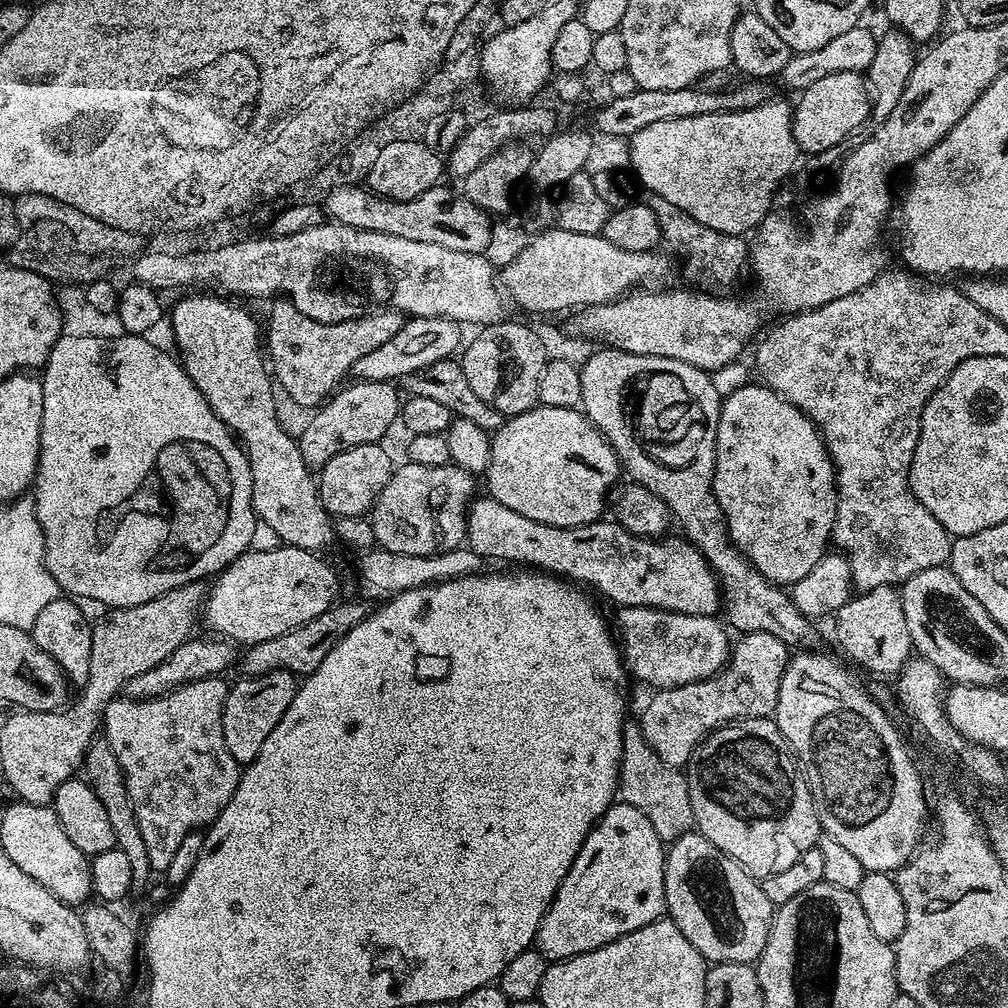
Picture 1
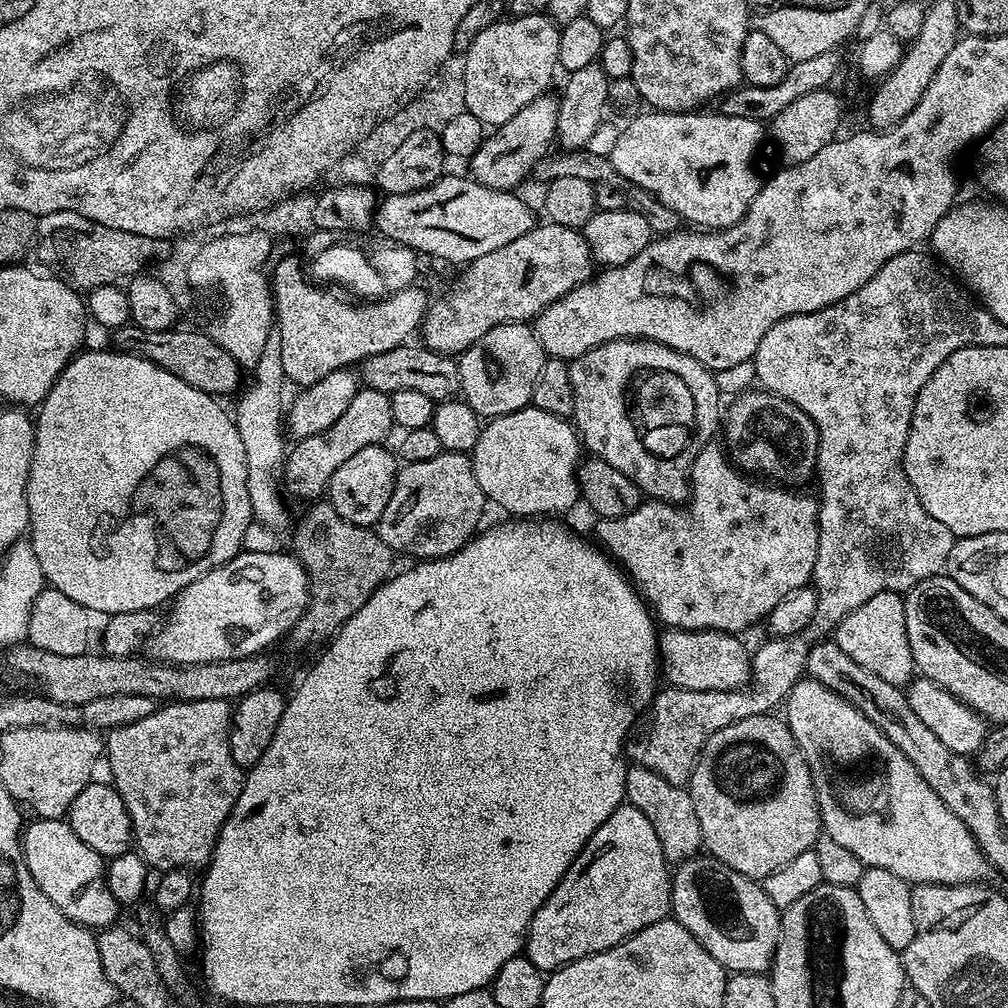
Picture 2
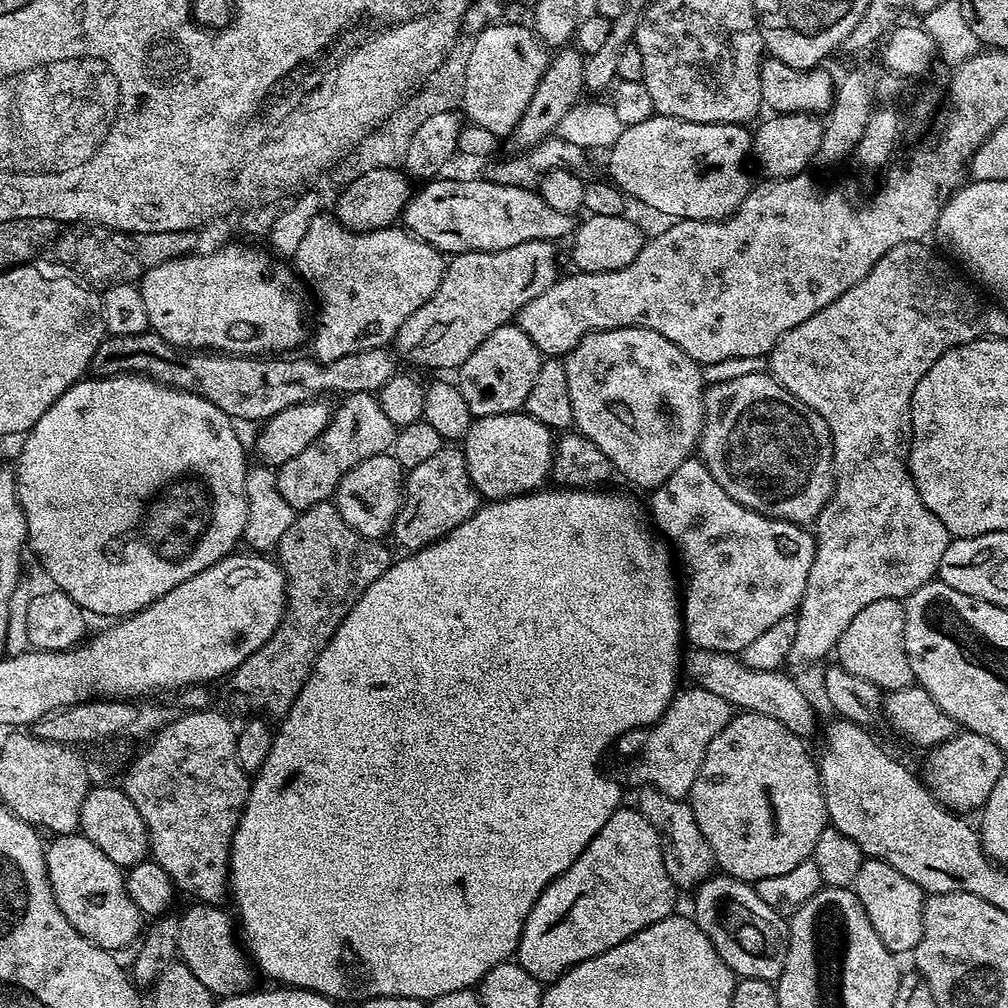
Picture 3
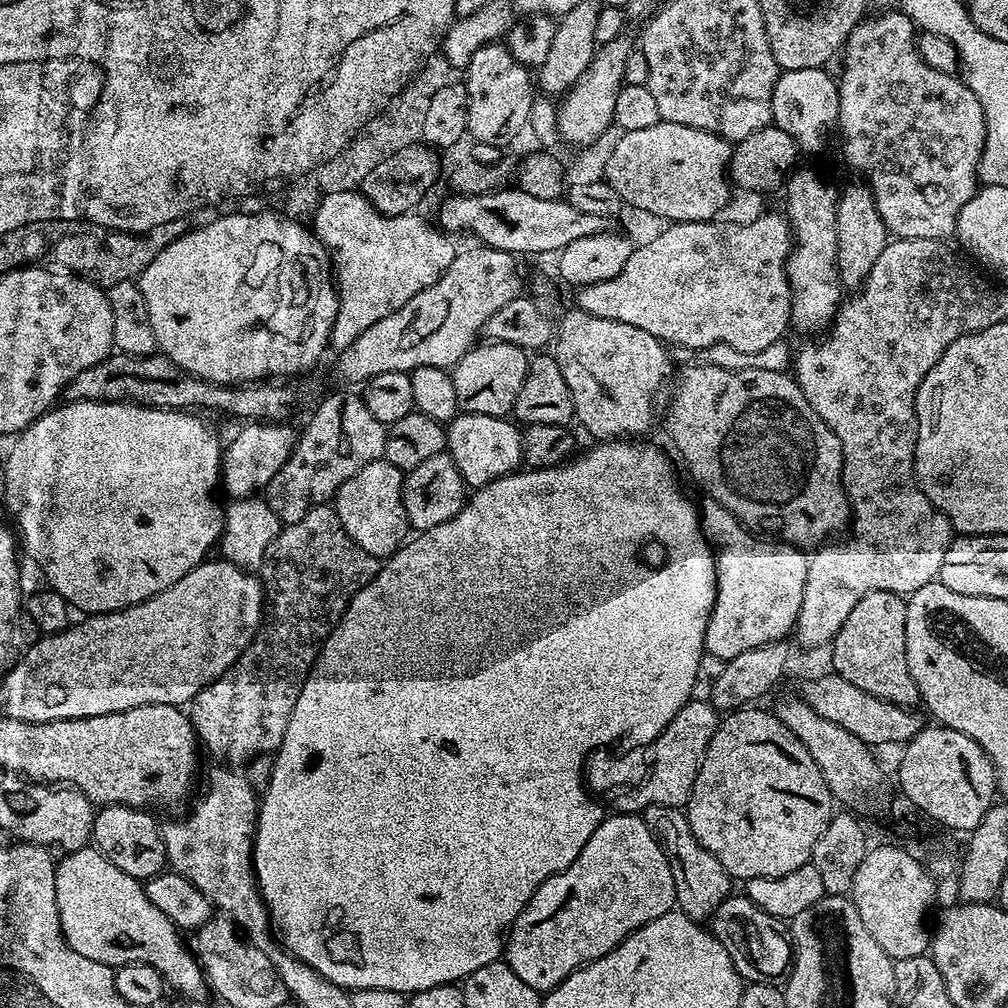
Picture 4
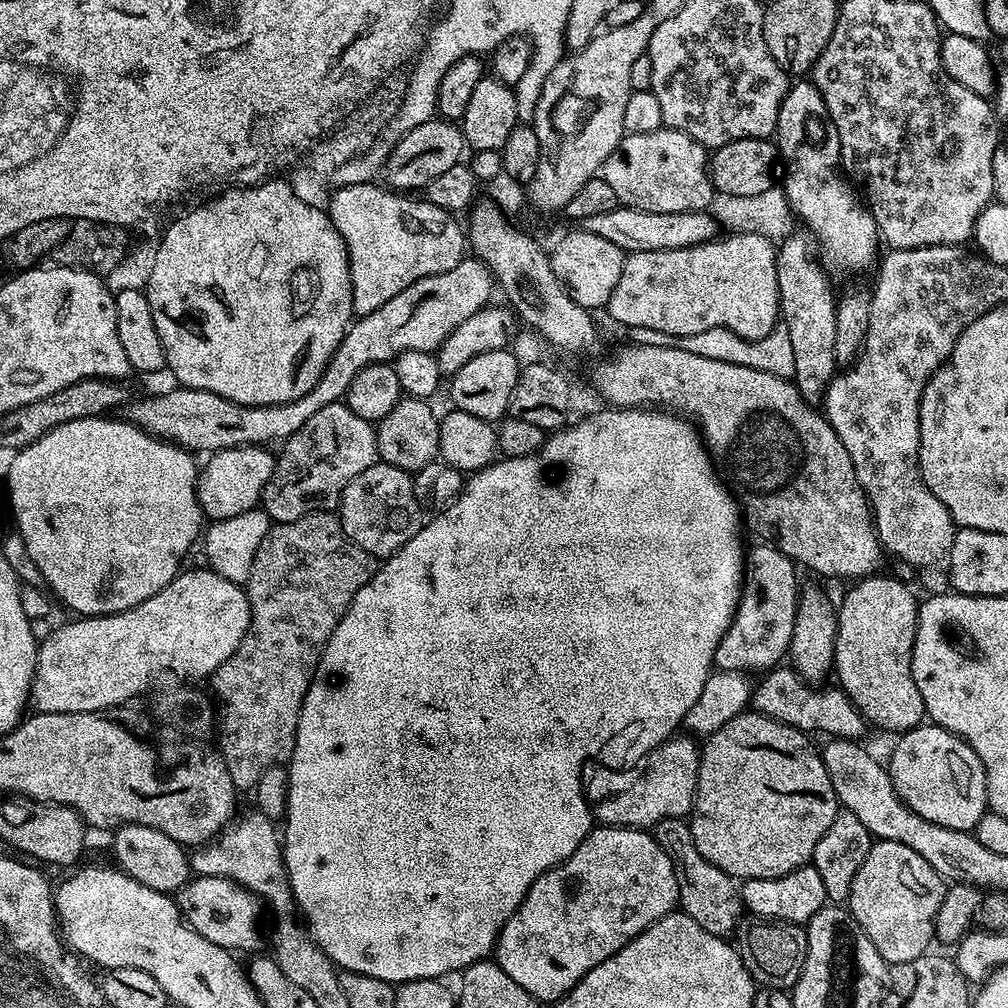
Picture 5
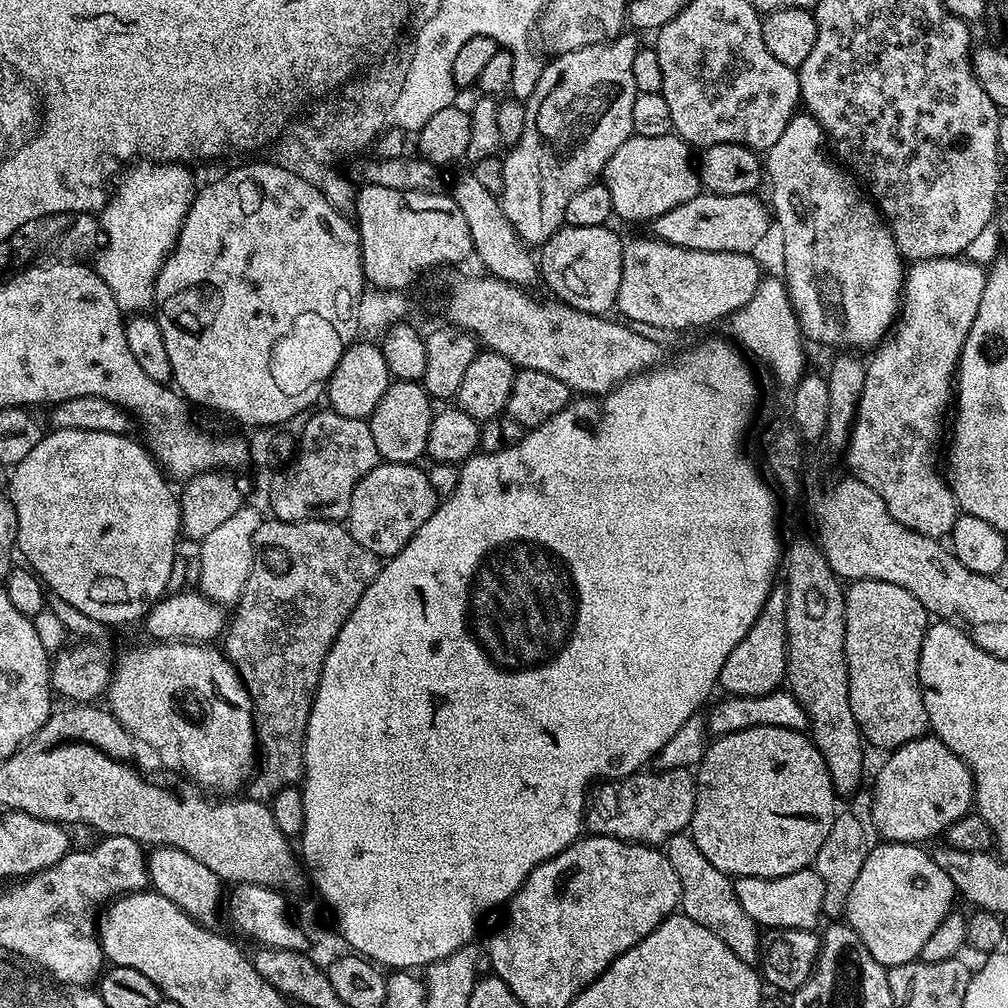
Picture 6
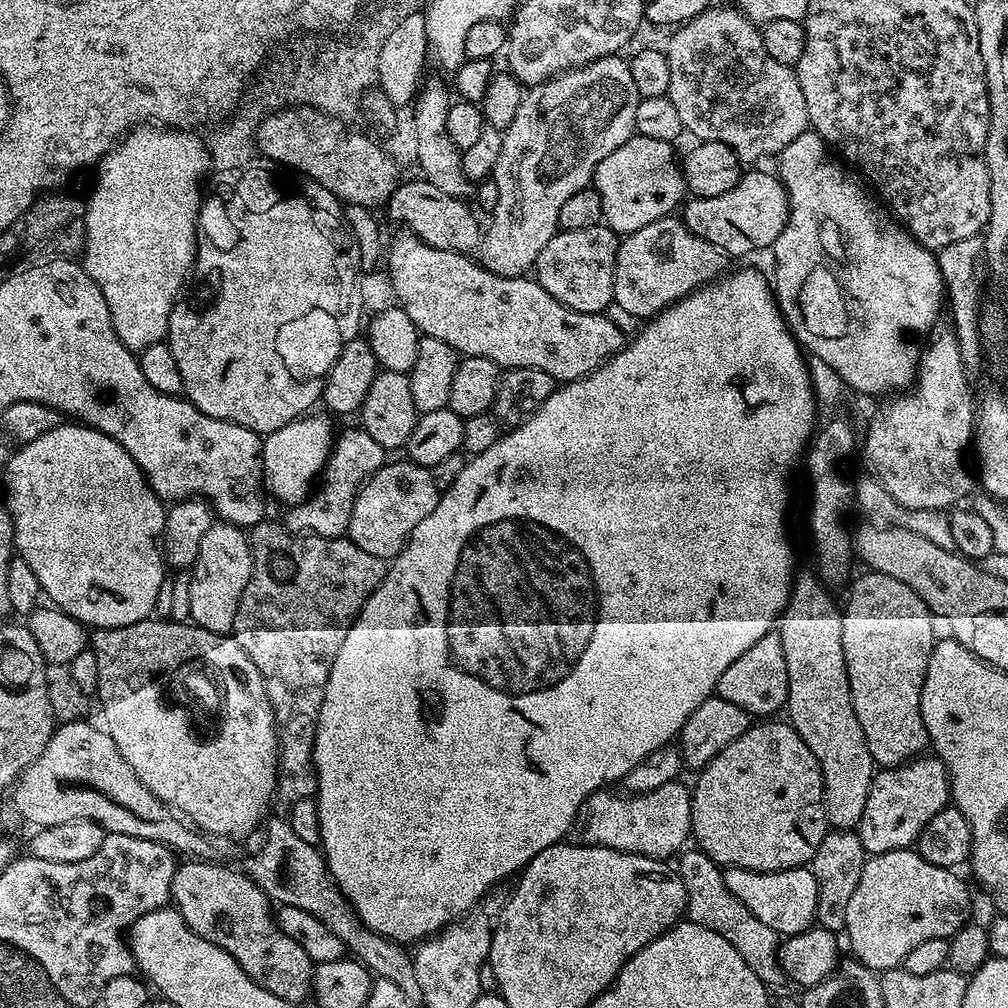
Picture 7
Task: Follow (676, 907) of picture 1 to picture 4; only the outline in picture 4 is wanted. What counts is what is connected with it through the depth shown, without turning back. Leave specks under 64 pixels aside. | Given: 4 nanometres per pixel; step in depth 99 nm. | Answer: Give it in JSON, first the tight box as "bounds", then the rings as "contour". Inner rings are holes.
{"bounds":[710,894,794,984],"contour":[[[732,894],[729,895],[727,900],[723,900],[718,906],[716,915],[710,921],[710,931],[713,936],[718,938],[718,942],[722,942],[726,954],[730,954],[734,966],[739,970],[745,981],[766,984],[780,982],[787,977],[794,959],[794,949],[789,933],[781,921],[770,914],[766,914],[762,909],[753,906],[747,896]]]}

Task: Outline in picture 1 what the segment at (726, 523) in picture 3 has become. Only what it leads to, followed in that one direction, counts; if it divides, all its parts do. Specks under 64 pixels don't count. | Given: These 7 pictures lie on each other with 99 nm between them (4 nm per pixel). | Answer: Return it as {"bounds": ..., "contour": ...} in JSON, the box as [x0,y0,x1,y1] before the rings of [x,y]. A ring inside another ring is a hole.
{"bounds":[467,382,836,616],"contour":[[[747,382],[723,397],[716,435],[712,489],[722,506],[734,546],[771,584],[797,584],[830,548],[836,517],[836,468],[810,417],[760,382]],[[484,494],[473,499],[468,505],[467,547],[477,552],[481,558],[488,556],[492,560],[509,560],[512,566],[527,566],[545,574],[559,576],[569,582],[575,582],[585,589],[596,587],[616,606],[626,608],[657,608],[678,614],[698,614],[699,616],[716,616],[721,611],[720,590],[716,576],[706,558],[687,539],[668,540],[669,538],[649,538],[630,534],[623,526],[611,518],[601,518],[589,524],[579,524],[573,528],[546,526],[534,522],[502,506],[502,502]]]}

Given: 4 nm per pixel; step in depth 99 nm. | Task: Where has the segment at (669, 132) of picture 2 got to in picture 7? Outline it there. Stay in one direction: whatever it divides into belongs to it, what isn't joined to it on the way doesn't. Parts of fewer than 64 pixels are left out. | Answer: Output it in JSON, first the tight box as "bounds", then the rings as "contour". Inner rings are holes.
{"bounds":[591,134,685,236],"contour":[[[636,134],[618,146],[614,154],[606,154],[606,158],[598,162],[591,187],[602,200],[603,223],[613,232],[628,236],[634,230],[642,230],[642,226],[650,226],[650,222],[673,215],[685,203],[684,175],[672,148],[675,147],[667,140]]]}

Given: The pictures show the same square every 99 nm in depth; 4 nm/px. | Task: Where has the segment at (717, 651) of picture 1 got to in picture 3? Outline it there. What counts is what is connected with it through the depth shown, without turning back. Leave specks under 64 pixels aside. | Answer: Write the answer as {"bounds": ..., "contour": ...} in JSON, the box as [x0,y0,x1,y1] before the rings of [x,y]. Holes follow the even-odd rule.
{"bounds":[682,648,816,738],"contour":[[[705,648],[689,651],[682,664],[682,672],[689,676],[691,683],[697,688],[710,690],[710,694],[718,694],[733,709],[745,712],[766,714],[766,718],[774,718],[774,722],[782,722],[792,733],[801,738],[816,728],[816,712],[808,701],[808,696],[791,680],[793,677],[787,671],[754,670],[748,668],[739,655],[726,652],[711,652]]]}

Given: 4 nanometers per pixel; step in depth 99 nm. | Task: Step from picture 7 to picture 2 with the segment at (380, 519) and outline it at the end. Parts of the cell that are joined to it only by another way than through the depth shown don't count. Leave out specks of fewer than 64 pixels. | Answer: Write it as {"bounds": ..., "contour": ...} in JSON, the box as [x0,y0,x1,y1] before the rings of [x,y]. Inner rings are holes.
{"bounds":[327,444,398,528],"contour":[[[384,444],[366,446],[366,450],[358,450],[358,454],[354,454],[347,462],[342,462],[342,466],[338,466],[338,470],[334,470],[334,478],[330,478],[328,483],[327,503],[332,504],[334,510],[338,510],[338,514],[342,514],[342,518],[346,518],[346,522],[357,524],[363,528],[379,525],[382,510],[386,510],[386,502],[390,502],[390,494],[396,485],[397,471],[398,456],[393,449],[391,452]]]}

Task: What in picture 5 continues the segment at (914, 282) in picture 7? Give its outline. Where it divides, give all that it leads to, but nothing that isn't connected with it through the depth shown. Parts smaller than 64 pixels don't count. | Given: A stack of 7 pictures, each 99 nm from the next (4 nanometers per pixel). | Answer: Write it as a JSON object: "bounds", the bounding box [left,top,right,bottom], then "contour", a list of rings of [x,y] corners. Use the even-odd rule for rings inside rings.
{"bounds":[774,79,878,272],"contour":[[[807,79],[797,80],[800,81],[789,87],[778,110],[778,126],[774,133],[774,143],[782,161],[783,192],[795,219],[808,224],[804,226],[814,237],[823,263],[832,272],[864,272],[878,260],[876,223],[867,203],[846,179],[839,165],[838,130],[828,117],[828,107],[822,94]]]}

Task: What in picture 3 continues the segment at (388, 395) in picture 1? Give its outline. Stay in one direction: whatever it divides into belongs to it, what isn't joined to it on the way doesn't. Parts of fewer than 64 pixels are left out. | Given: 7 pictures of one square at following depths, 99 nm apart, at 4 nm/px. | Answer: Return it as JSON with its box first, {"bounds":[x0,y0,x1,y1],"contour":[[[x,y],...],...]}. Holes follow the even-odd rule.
{"bounds":[275,392,398,514],"contour":[[[371,392],[350,394],[335,405],[332,421],[302,450],[302,454],[294,454],[290,462],[279,465],[275,469],[278,493],[293,508],[296,514],[305,512],[310,506],[331,501],[336,494],[338,482],[358,462],[366,458],[383,456],[391,449],[398,431],[395,424],[386,418],[379,399]]]}

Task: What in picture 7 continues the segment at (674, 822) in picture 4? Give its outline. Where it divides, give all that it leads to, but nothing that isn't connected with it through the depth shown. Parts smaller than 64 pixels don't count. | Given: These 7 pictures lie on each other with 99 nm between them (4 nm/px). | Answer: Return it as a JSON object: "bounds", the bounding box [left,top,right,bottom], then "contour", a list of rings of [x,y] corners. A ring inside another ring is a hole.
{"bounds":[678,851,786,985],"contour":[[[681,851],[678,856],[678,875],[684,887],[687,919],[693,920],[698,926],[706,926],[706,930],[714,930],[714,934],[722,934],[722,938],[726,938],[726,942],[730,942],[730,946],[742,954],[746,966],[750,966],[760,980],[769,985],[785,983],[786,977],[780,968],[777,932],[770,930],[766,922],[758,922],[758,918],[754,918],[754,914],[750,914],[750,910],[746,910],[746,906],[742,906],[742,902],[738,902],[730,890],[726,890],[721,865],[715,864],[704,852],[688,851]]]}

